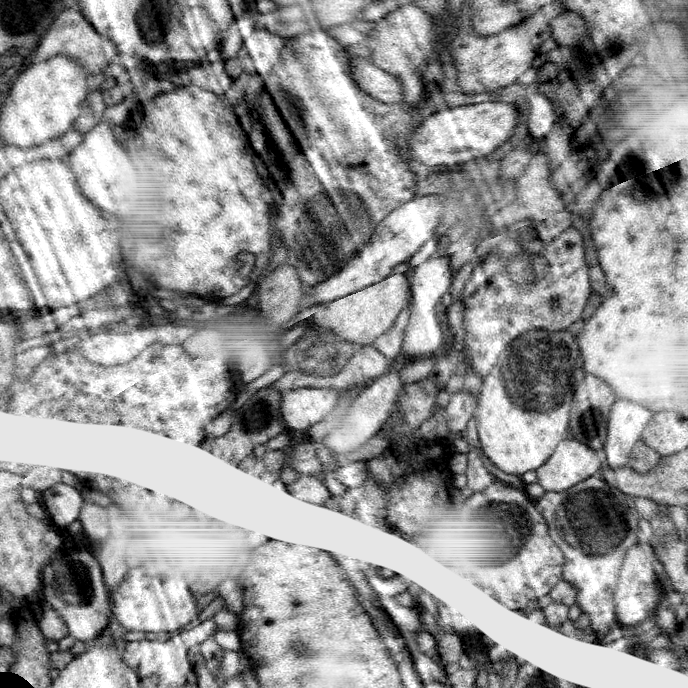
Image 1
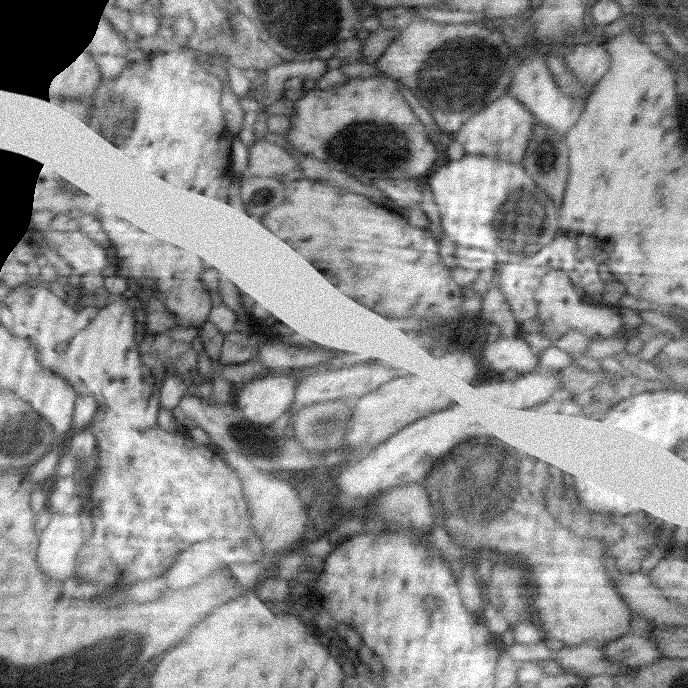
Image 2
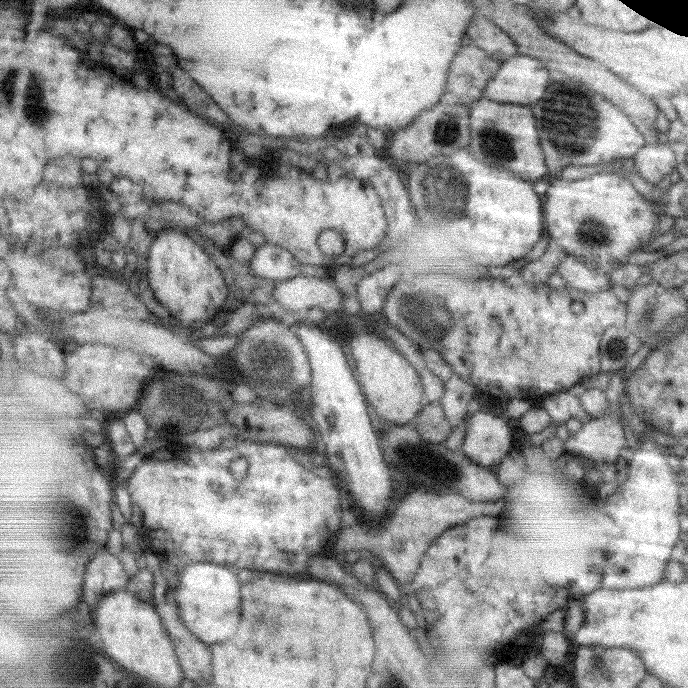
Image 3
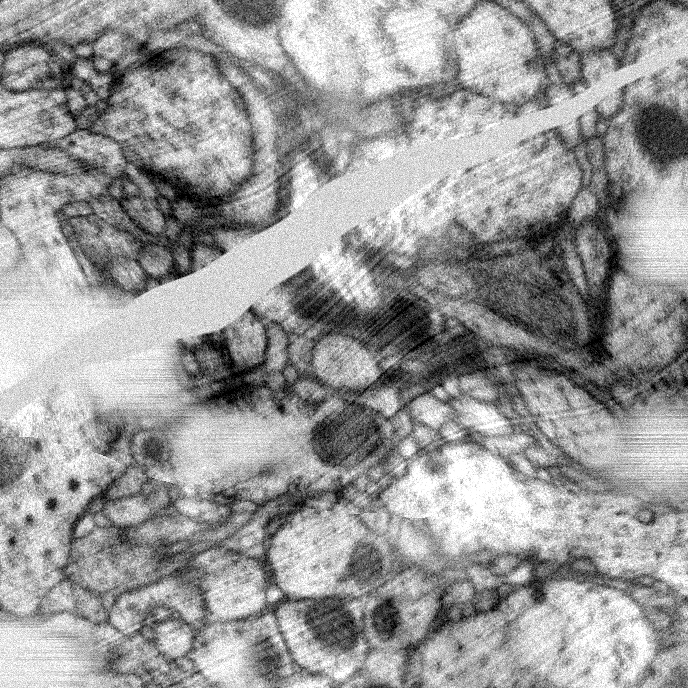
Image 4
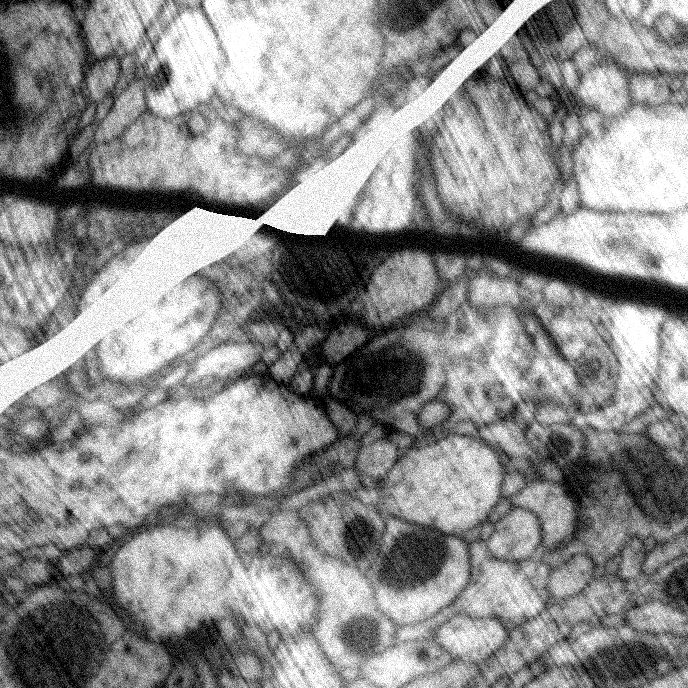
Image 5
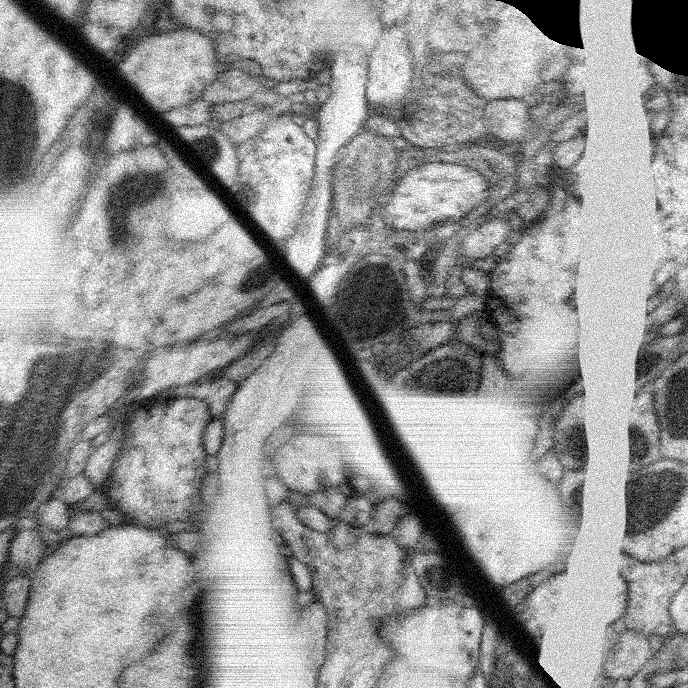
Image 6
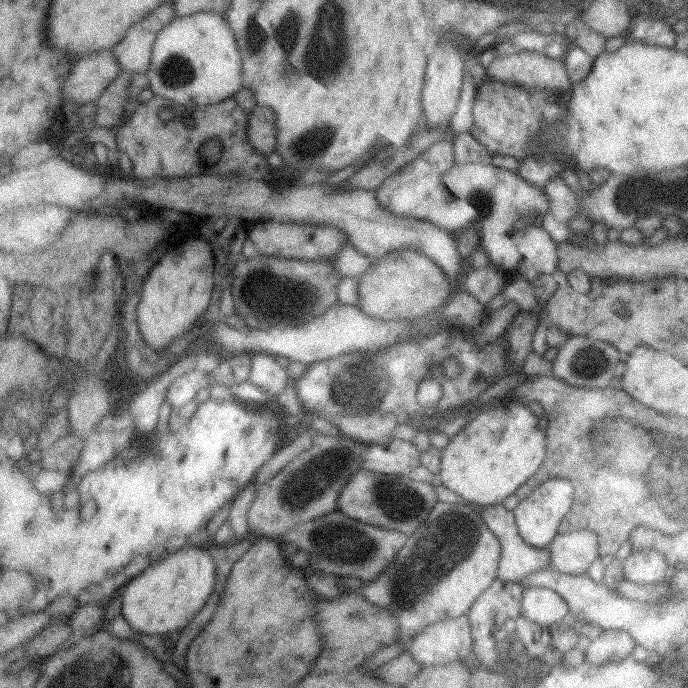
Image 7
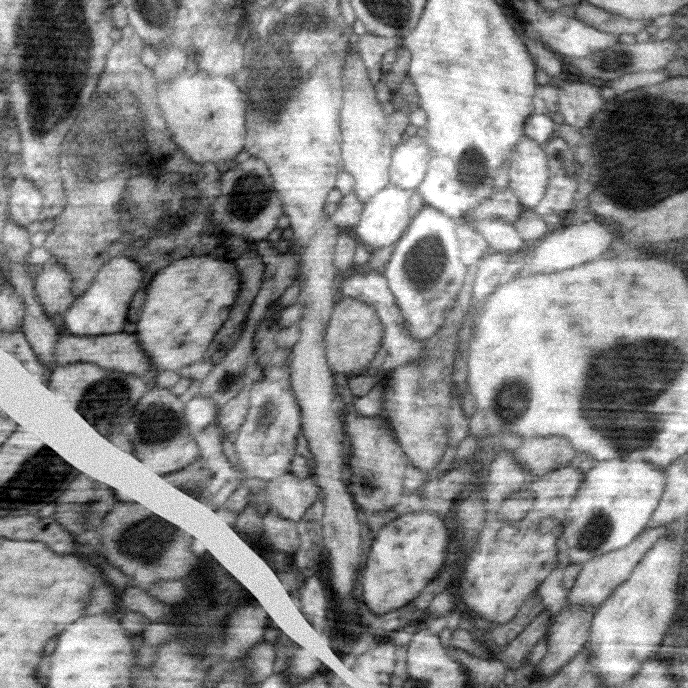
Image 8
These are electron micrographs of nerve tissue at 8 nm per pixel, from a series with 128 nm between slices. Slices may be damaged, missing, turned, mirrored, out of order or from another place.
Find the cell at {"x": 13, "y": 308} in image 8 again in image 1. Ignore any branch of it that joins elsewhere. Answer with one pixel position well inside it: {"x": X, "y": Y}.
{"x": 627, "y": 422}

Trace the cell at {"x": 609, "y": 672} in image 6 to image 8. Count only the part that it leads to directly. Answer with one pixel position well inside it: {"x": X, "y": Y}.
{"x": 52, "y": 286}

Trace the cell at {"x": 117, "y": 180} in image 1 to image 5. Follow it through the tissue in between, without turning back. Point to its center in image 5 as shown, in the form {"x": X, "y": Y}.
{"x": 186, "y": 65}

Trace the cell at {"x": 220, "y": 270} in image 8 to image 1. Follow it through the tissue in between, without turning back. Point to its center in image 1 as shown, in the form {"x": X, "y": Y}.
{"x": 522, "y": 414}

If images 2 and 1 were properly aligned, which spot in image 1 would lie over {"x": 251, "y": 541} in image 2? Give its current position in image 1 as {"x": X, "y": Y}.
{"x": 160, "y": 354}

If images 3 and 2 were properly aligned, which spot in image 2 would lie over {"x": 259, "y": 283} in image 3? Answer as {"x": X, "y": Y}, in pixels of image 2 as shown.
{"x": 576, "y": 392}

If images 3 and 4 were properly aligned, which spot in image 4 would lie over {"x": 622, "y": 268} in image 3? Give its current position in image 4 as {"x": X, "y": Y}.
{"x": 184, "y": 533}

